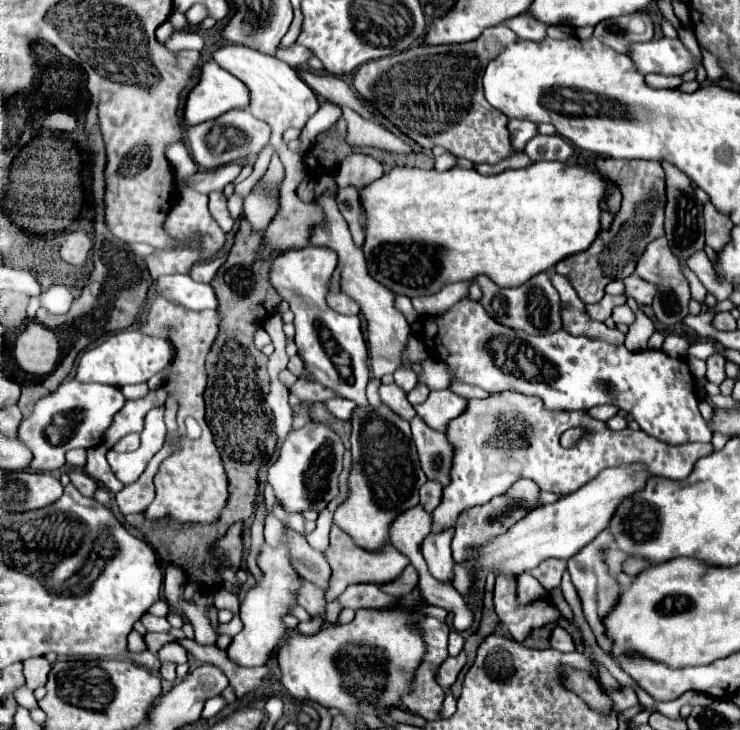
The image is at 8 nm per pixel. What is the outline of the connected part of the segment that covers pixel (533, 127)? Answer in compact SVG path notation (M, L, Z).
M509 120L507 128L511 134L511 142L513 142L515 152L521 152L525 148L525 144L537 134L537 124L533 124L529 120Z

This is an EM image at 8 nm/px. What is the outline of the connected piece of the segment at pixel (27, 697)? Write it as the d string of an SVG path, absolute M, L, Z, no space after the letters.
M23 686L23 688L19 688L19 690L15 692L15 698L17 698L17 702L19 702L23 708L27 708L27 710L37 708L37 700L35 700L33 692L31 692L31 690L27 690L25 686Z

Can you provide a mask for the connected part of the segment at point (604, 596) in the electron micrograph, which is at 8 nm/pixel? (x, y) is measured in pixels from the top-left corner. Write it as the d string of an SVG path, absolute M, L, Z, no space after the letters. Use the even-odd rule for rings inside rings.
M603 530L593 542L591 546L585 546L583 550L579 550L579 554L575 554L575 558L569 560L569 572L571 572L571 580L573 586L577 588L577 594L581 598L581 608L583 608L583 616L589 622L595 640L599 644L599 648L603 652L607 652L609 656L615 658L615 654L611 654L611 638L607 638L607 634L603 634L603 618L607 618L607 614L611 612L611 606L615 606L615 602L619 602L619 592L621 586L617 582L615 576L609 574L609 568L605 564L605 550L613 546L613 538L609 530Z

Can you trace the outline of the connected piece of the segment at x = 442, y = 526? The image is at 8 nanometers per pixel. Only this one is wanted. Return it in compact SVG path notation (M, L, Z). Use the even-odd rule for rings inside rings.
M499 392L485 400L469 400L467 412L455 418L447 428L447 438L455 448L455 458L451 484L443 488L443 502L433 512L431 532L435 534L453 528L463 510L487 504L519 478L537 482L545 492L567 496L591 482L605 468L645 462L657 476L685 480L693 470L693 464L713 450L711 444L697 442L669 446L640 429L637 432L631 432L629 428L613 432L605 422L589 418L585 412L549 412L539 398L519 392ZM567 428L585 430L579 442L569 450L559 444L559 436Z

